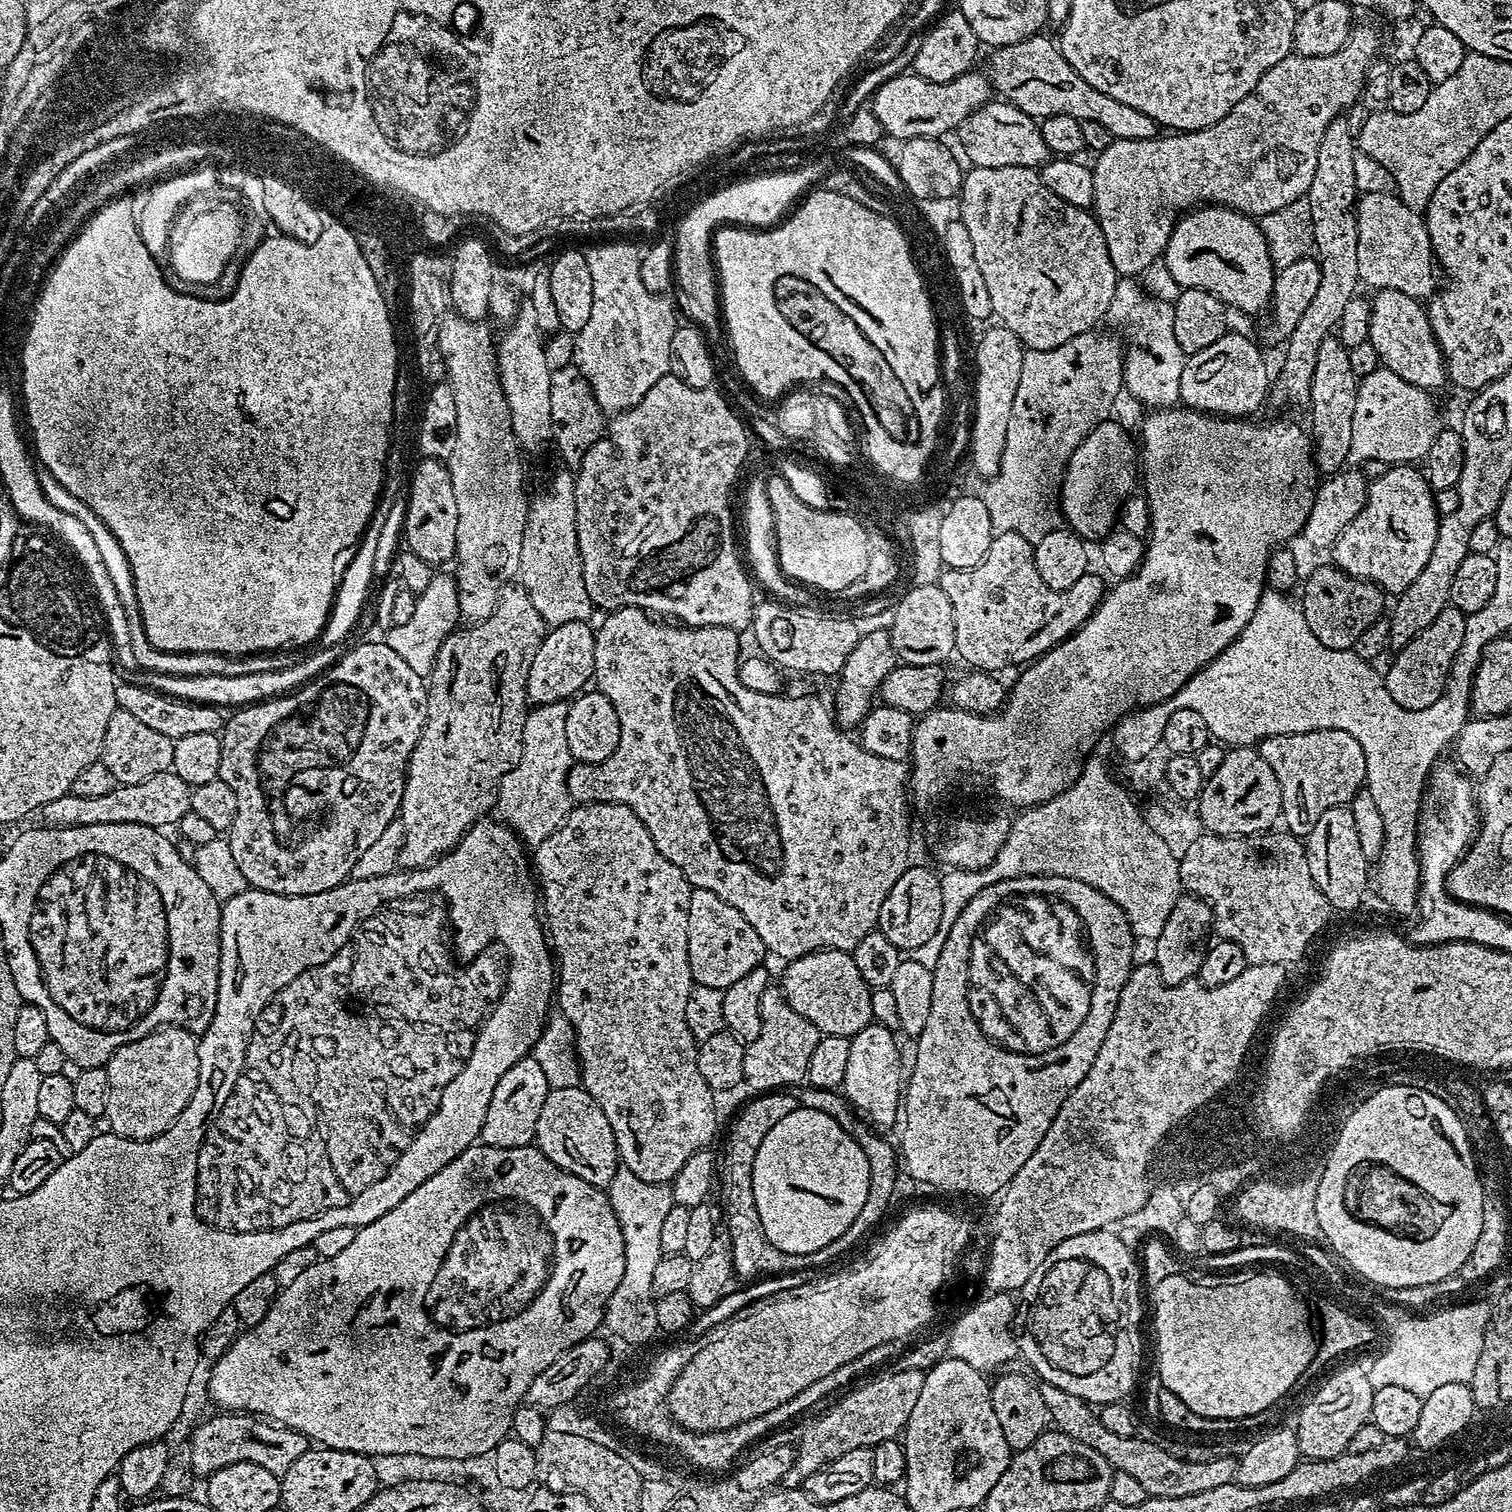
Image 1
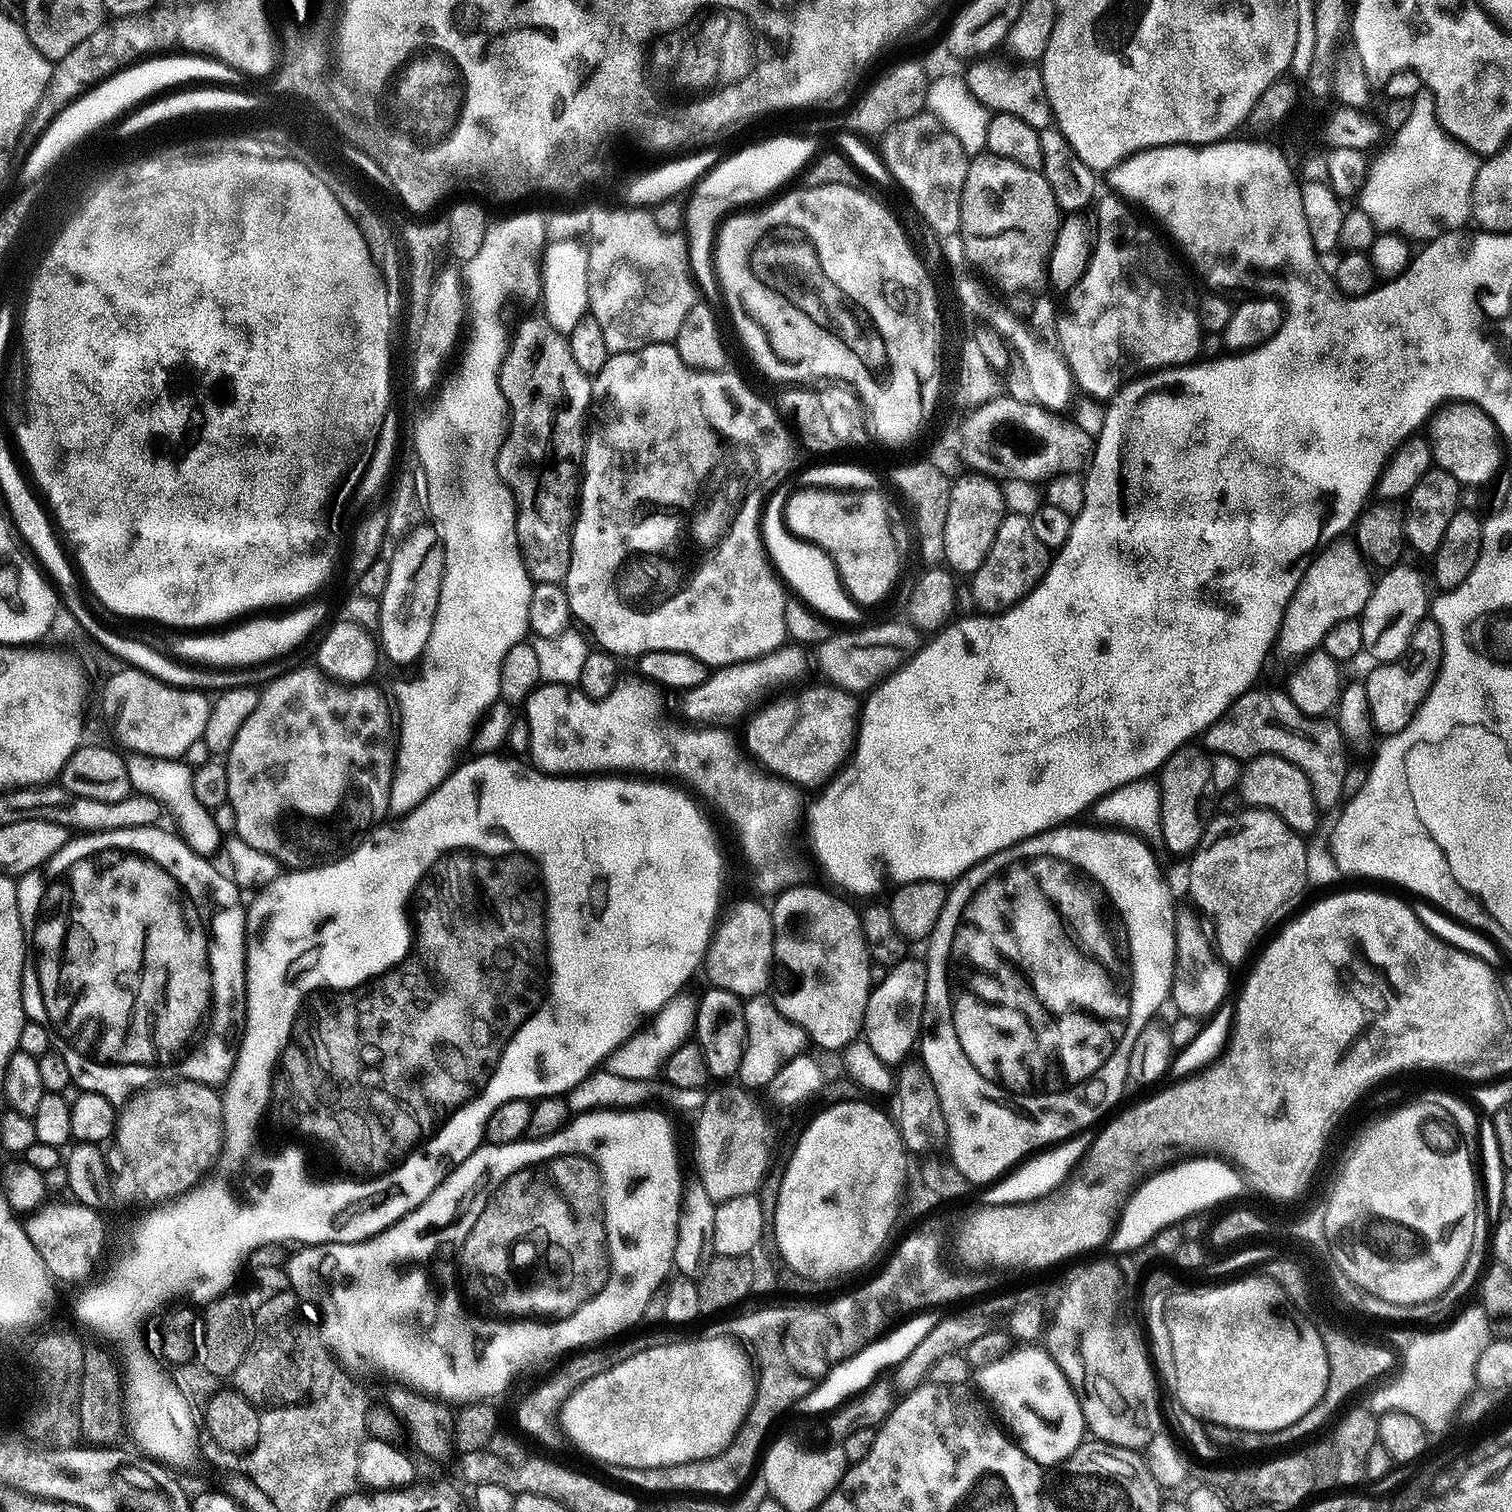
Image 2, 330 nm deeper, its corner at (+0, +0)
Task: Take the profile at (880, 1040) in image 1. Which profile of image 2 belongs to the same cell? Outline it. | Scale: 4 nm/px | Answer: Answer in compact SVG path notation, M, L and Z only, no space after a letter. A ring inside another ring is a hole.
M905 958L899 960L897 964L891 965L882 984L868 993L862 1036L867 1040L870 1050L874 1050L874 1054L878 1054L878 1058L882 1058L882 1062L886 1062L890 1066L903 1065L905 1063L903 1060L911 1052L913 1055L920 1038L928 966L923 959L912 959Z

